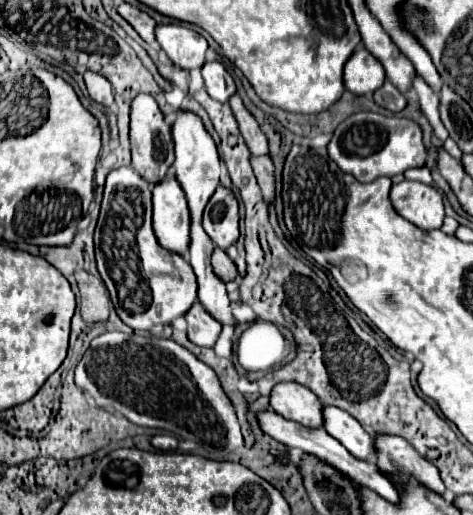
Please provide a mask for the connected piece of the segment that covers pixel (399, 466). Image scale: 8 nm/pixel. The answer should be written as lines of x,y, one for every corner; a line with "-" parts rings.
376,434
376,464
380,470
404,476
404,478
416,478
418,482
424,482
430,490
436,490
438,494
444,494
444,482
440,480
438,468
428,464
426,458
422,458
414,446
400,438
390,434

